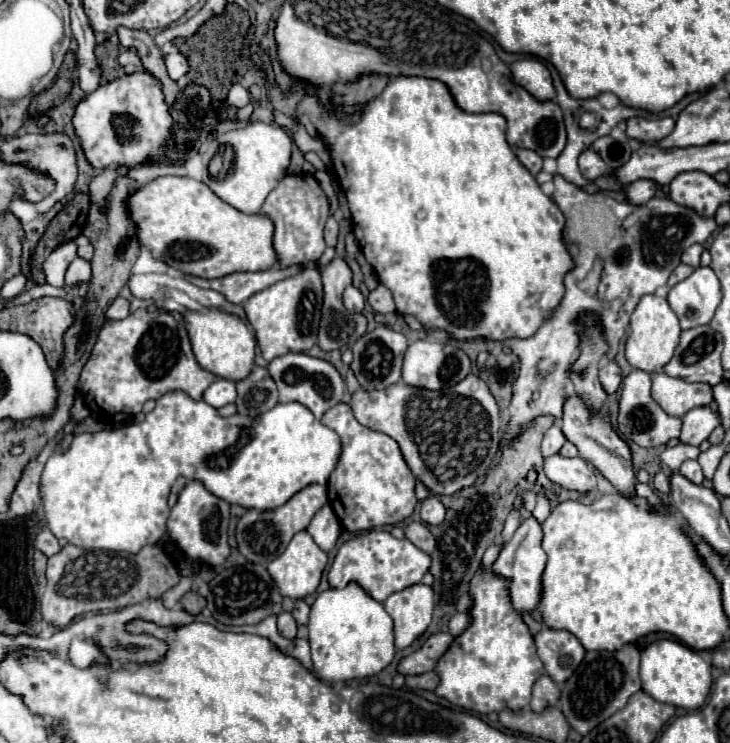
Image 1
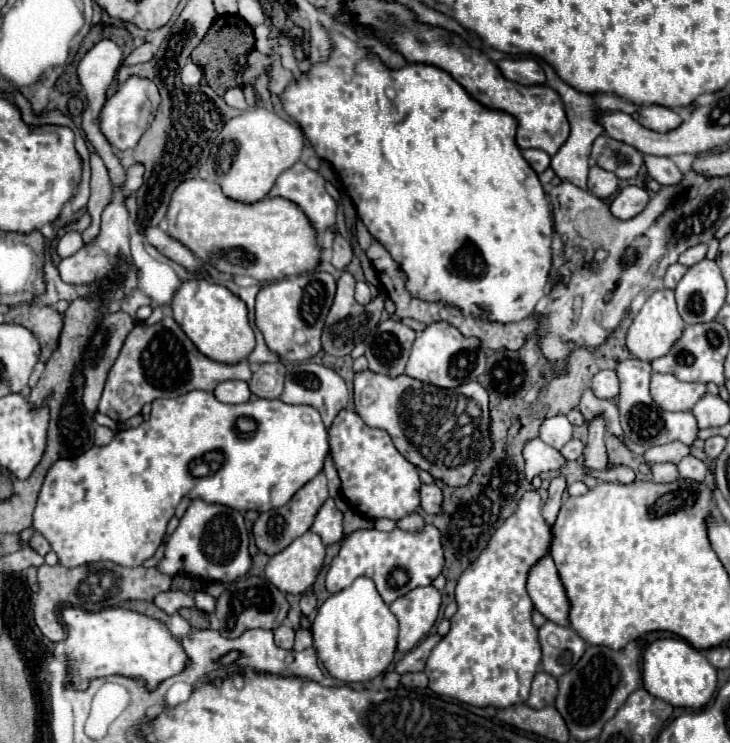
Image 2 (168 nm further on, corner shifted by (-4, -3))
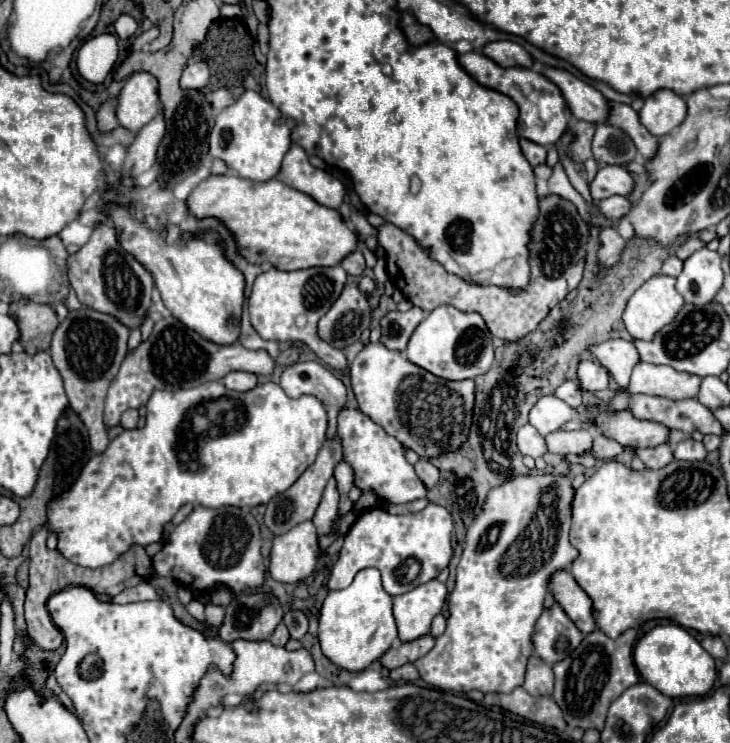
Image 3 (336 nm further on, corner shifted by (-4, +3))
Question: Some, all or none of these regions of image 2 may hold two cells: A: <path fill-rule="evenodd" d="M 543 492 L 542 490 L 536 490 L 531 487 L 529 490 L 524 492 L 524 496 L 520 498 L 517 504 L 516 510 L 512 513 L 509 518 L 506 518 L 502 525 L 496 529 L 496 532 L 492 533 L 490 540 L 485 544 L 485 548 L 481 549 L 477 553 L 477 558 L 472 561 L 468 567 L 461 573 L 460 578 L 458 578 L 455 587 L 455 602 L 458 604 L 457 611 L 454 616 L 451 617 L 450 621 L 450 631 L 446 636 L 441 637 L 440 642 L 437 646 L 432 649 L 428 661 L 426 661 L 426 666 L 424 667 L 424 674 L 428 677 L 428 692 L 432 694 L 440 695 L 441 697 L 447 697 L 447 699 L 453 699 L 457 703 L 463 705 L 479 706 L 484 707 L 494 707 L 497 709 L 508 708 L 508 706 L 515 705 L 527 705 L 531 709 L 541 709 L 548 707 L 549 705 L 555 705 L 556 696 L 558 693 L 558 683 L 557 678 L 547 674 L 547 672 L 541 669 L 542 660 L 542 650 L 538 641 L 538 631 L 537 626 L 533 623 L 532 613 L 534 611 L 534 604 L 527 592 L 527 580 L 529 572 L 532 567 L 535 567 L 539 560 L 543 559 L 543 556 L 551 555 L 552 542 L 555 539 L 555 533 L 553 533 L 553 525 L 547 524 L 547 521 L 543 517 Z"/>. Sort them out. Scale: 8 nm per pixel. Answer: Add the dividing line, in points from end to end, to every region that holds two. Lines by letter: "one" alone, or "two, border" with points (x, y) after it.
A: two, border (540, 668), (533, 676), (527, 698), (524, 702), (525, 704)

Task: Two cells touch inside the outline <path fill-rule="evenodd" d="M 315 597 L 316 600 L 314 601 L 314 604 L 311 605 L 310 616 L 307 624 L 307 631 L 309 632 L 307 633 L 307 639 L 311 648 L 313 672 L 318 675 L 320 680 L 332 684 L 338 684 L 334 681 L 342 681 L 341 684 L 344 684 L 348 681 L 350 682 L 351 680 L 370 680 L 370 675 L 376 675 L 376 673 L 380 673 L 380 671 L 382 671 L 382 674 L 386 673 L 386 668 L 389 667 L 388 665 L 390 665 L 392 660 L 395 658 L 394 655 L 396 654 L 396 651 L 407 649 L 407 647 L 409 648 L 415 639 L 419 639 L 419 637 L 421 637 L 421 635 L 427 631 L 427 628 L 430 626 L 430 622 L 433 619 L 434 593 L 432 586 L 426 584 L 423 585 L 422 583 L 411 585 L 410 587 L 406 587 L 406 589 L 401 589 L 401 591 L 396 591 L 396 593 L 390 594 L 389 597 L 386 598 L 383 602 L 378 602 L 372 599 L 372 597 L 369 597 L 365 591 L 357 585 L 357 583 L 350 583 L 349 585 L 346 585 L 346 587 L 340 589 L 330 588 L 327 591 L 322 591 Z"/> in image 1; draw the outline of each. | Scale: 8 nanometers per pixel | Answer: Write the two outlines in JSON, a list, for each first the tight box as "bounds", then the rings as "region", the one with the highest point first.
[{"bounds":[307,583,397,684],"region":[[[350,583],[343,588],[330,588],[316,595],[314,604],[311,605],[310,616],[307,624],[307,639],[311,648],[313,672],[320,680],[332,684],[342,681],[341,684],[351,680],[370,680],[370,675],[386,673],[397,649],[394,646],[393,621],[386,609],[372,597],[369,597],[357,583]]]},{"bounds":[381,583,434,650],"region":[[[418,583],[390,594],[381,604],[393,621],[395,649],[403,650],[409,648],[430,626],[434,593],[432,586]]]}]

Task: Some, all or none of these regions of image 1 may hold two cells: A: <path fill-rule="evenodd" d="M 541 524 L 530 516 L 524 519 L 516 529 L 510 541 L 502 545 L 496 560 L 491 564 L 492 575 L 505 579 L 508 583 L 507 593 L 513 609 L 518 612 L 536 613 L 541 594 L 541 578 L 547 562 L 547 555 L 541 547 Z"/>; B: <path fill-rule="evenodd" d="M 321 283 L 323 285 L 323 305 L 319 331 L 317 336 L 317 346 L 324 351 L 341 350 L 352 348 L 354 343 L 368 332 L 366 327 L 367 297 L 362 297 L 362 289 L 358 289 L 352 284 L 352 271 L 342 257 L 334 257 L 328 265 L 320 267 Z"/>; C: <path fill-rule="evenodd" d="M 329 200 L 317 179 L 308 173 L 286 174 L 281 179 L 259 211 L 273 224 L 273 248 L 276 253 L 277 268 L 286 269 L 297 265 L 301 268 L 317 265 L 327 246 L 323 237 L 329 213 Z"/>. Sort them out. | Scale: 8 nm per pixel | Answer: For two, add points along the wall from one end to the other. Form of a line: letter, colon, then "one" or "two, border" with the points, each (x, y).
A: one
B: two, border (351, 284), (342, 291), (342, 304), (350, 312), (364, 313)
C: one

